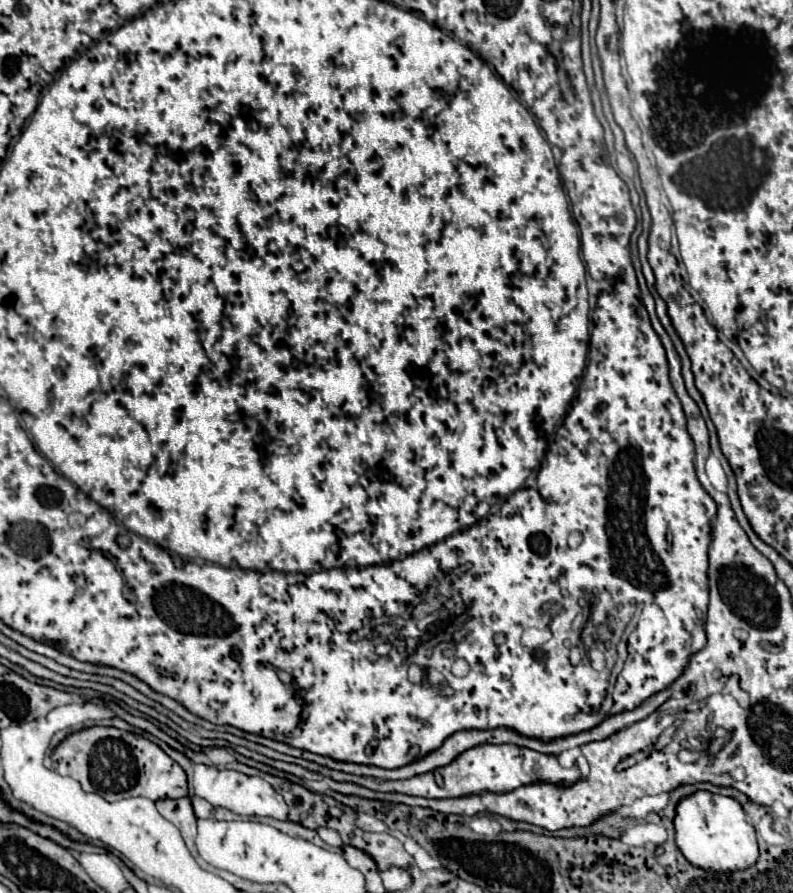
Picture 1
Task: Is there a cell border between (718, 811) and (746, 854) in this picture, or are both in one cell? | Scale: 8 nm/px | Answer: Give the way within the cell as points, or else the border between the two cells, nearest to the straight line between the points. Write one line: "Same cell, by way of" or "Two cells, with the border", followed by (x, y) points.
Same cell, by way of (745, 851)

